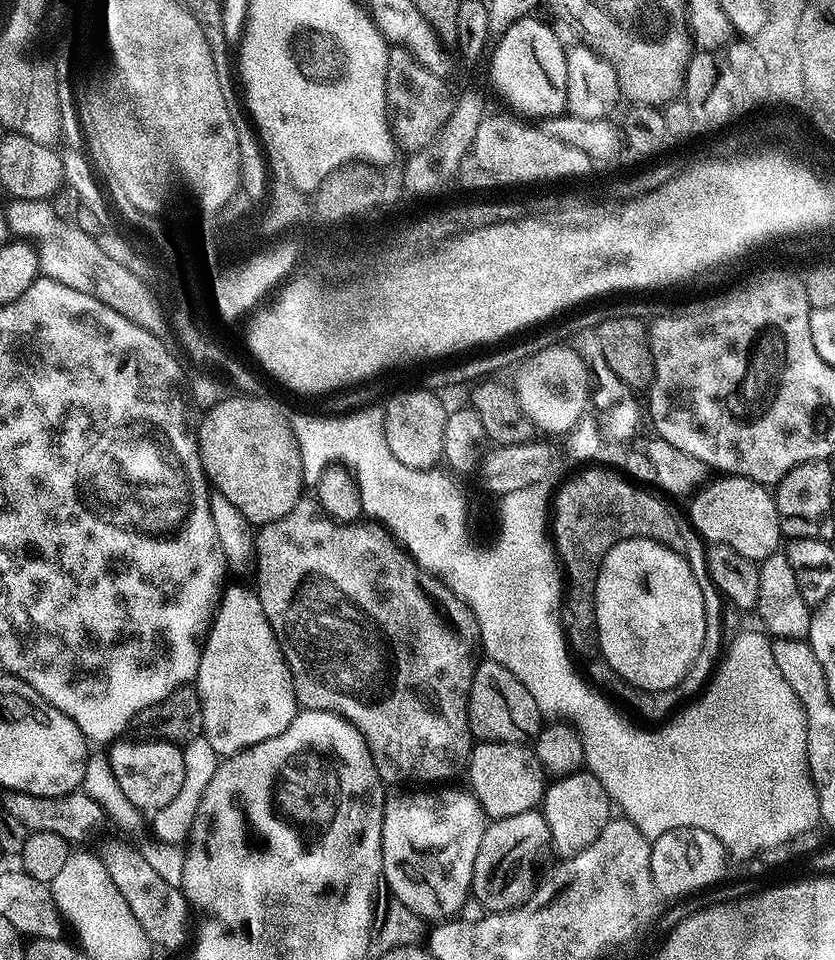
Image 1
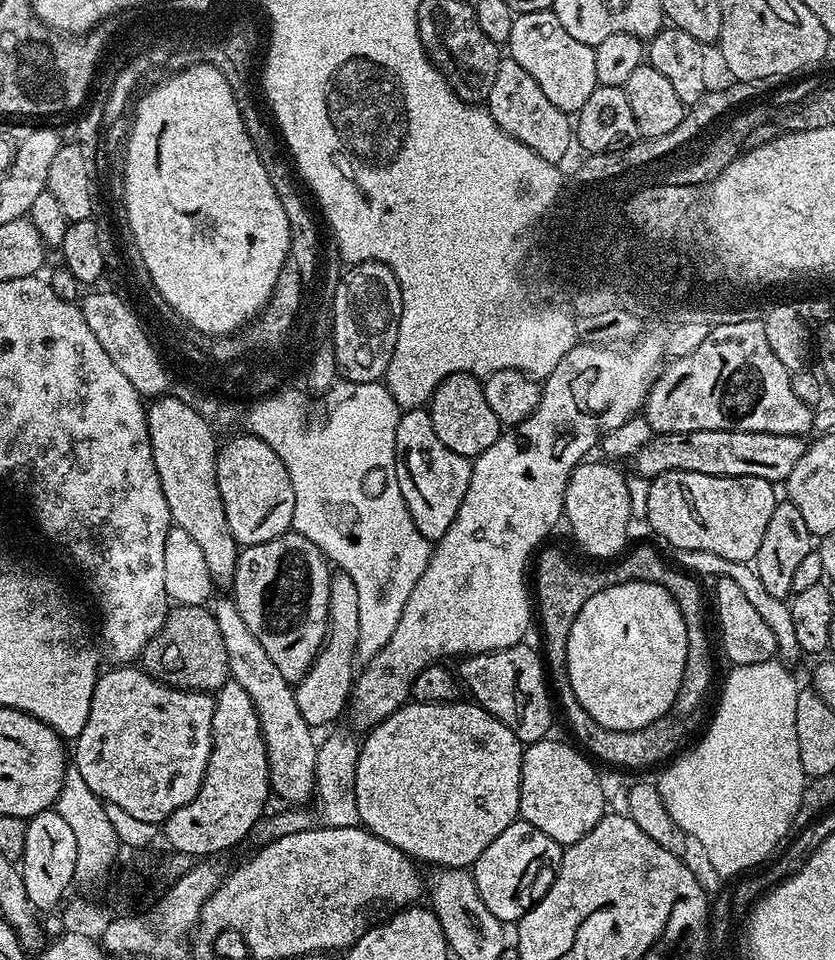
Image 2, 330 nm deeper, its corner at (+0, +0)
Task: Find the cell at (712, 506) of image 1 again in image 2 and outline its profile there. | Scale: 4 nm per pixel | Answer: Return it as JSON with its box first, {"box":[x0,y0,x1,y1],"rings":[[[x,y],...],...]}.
{"box":[648,472,778,561],"rings":[[[667,472],[655,477],[648,488],[648,524],[668,544],[673,544],[673,549],[679,550],[710,550],[710,554],[722,554],[722,558],[755,561],[758,554],[758,546],[762,546],[762,538],[766,534],[766,525],[770,523],[770,514],[774,514],[774,506],[778,502],[778,495],[774,489],[773,481],[762,478],[750,478],[749,476],[711,476],[710,474],[694,474],[693,472]]]}

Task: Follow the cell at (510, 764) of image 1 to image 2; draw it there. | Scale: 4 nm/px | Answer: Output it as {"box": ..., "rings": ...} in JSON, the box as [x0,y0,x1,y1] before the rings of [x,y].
{"box":[354,702,525,868],"rings":[[[409,702],[402,705],[397,712],[390,714],[381,724],[374,725],[363,737],[359,745],[357,754],[356,773],[354,774],[354,795],[357,798],[358,814],[360,815],[360,824],[367,828],[378,838],[390,842],[393,846],[404,853],[405,856],[411,856],[413,861],[421,862],[425,860],[431,866],[441,868],[463,868],[476,863],[476,860],[520,816],[520,779],[522,778],[522,758],[524,757],[525,745],[521,744],[520,739],[498,718],[494,718],[485,708],[481,708],[475,702],[460,704],[453,702],[450,704],[421,704],[419,702]]]}

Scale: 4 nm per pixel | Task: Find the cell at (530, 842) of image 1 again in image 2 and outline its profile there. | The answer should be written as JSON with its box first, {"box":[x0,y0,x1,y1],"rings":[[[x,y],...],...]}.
{"box":[470,818,562,925],"rings":[[[522,818],[506,826],[506,830],[502,830],[502,834],[498,834],[498,838],[494,838],[494,842],[486,846],[486,850],[482,850],[482,854],[470,868],[478,886],[478,894],[482,902],[486,902],[486,910],[490,910],[490,914],[494,914],[494,918],[505,925],[515,925],[528,912],[533,899],[532,883],[535,882],[536,875],[547,864],[555,865],[561,855],[562,845],[542,834],[538,826]]]}

